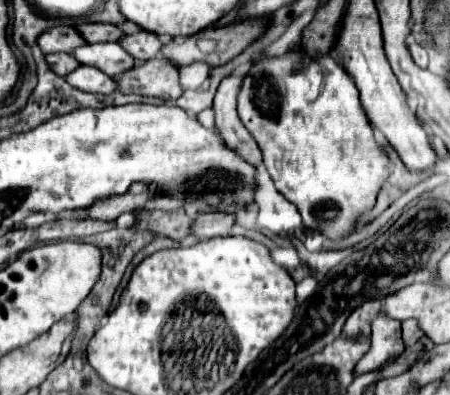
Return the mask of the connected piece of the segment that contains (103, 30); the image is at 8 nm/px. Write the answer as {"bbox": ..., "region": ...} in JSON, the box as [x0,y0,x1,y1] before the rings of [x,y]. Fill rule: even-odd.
{"bbox":[77,24,123,42],"region":[[[81,24],[77,26],[77,30],[81,30],[81,36],[89,42],[119,42],[123,38],[123,32],[115,26],[115,24]]]}

